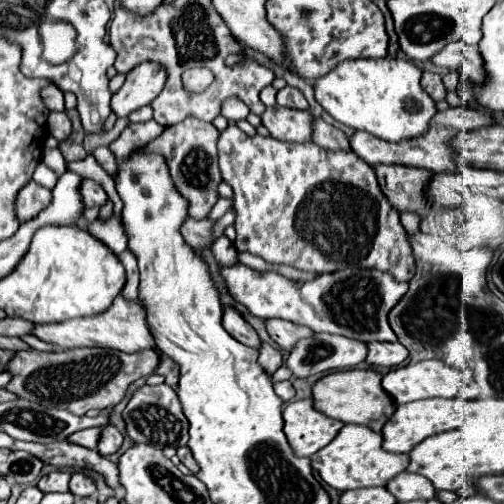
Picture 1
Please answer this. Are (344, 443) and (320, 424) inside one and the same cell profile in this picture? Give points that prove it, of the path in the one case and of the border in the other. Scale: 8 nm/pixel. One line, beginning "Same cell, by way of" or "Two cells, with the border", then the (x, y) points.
Two cells, with the border (310, 458), (314, 453), (326, 447), (328, 443), (331, 443), (345, 424)

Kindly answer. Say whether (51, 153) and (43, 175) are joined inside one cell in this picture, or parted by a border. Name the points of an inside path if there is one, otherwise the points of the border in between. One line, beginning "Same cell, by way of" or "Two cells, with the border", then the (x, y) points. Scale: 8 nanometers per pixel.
Two cells, with the border (42, 161), (48, 167), (50, 167), (52, 171), (55, 171), (57, 176), (59, 176)

